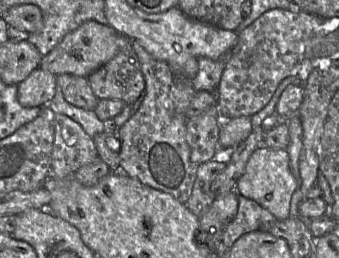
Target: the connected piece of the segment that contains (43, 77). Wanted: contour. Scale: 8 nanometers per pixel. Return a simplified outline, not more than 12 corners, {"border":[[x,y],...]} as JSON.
{"border":[[39,67],[17,85],[23,107],[53,98],[56,75]]}

